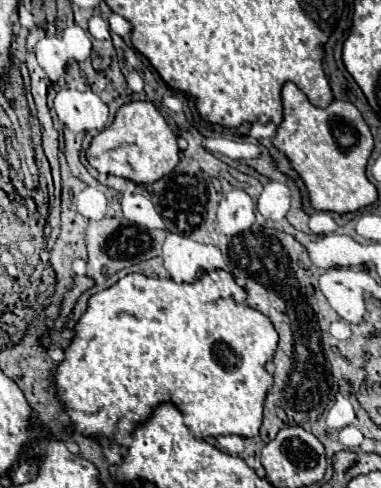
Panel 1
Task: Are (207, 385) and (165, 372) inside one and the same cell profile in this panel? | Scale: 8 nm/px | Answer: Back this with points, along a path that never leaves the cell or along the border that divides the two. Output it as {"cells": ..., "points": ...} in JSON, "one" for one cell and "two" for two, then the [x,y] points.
{"cells":"one","points":[[193,378]]}

